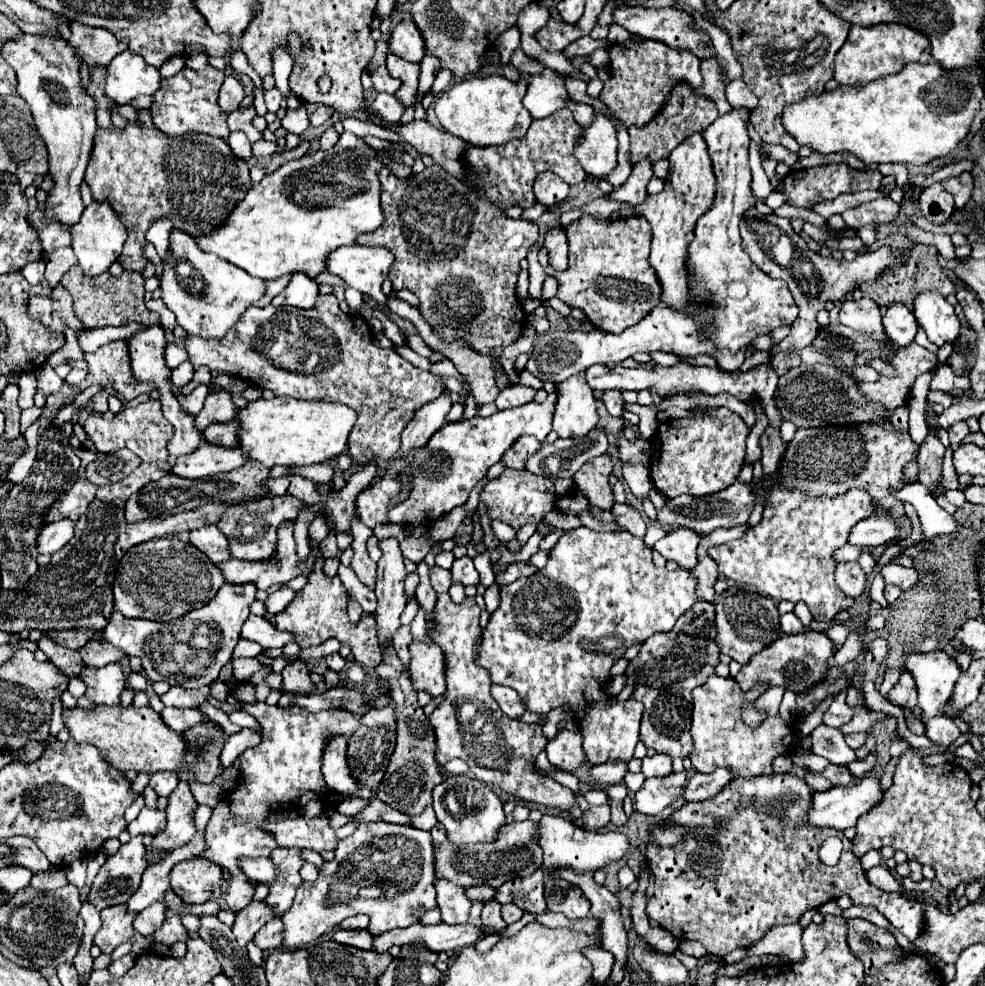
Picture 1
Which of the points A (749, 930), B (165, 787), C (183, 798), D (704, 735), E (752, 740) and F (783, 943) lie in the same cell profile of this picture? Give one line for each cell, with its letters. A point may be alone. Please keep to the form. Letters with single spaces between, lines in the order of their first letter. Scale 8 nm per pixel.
A
B
C
D E
F

